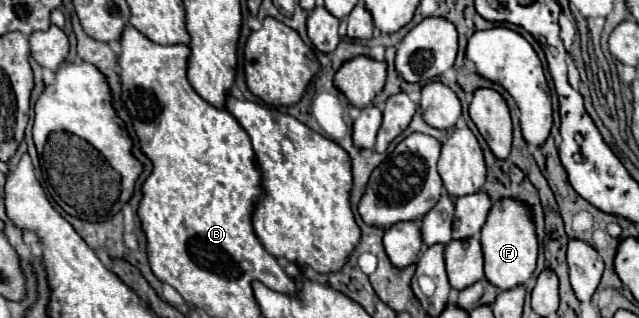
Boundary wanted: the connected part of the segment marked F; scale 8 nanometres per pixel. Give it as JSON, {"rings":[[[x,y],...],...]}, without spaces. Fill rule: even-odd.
{"rings":[[[501,199],[493,203],[489,217],[481,229],[481,249],[485,259],[485,279],[499,291],[509,291],[517,285],[523,285],[535,271],[537,263],[537,235],[531,223],[531,215],[511,203],[511,199]]]}

